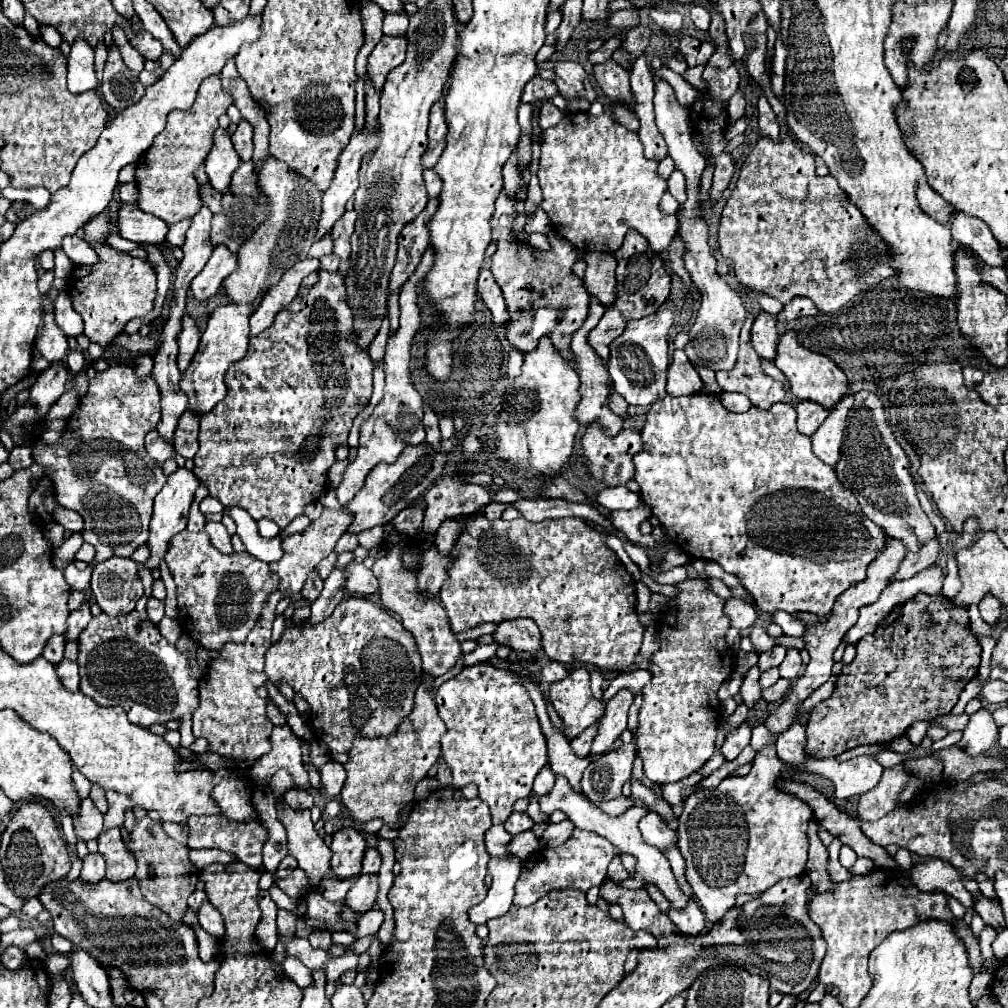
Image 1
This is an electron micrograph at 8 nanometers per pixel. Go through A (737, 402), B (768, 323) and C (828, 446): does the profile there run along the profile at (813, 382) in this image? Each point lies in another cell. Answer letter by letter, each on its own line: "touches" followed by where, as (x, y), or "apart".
A: apart
B: touches (775, 347)
C: touches (839, 399)

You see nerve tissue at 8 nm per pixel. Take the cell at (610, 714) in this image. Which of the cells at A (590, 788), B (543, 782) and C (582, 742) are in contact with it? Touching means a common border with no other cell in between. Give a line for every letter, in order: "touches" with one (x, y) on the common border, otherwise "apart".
A: touches (602, 752)
B: apart
C: touches (595, 735)

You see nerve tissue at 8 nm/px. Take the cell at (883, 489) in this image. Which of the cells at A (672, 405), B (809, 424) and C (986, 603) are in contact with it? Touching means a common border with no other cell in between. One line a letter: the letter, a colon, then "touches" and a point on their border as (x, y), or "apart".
A: touches (859, 503)
B: apart
C: apart

